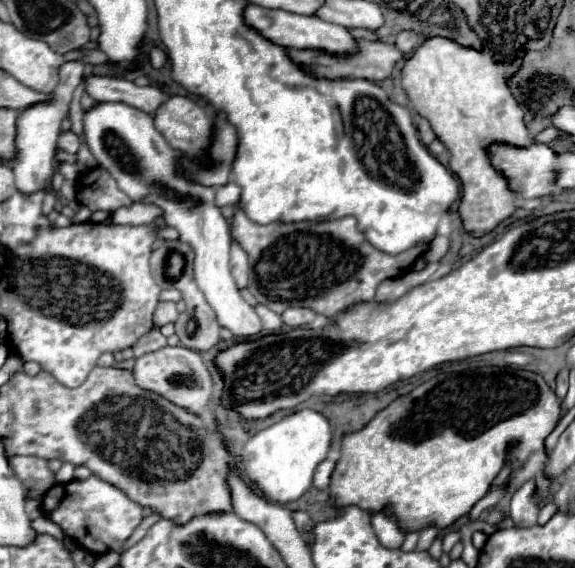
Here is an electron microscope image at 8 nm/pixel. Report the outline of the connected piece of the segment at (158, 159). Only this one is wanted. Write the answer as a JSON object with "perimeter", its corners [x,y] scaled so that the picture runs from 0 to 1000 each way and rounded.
{"perimeter":[[[170,180],[143,208],[146,250],[174,292],[181,292],[205,320],[209,335],[230,352],[271,359],[285,373],[292,398],[313,408],[313,423],[330,430],[341,444],[337,486],[341,500],[376,549],[383,574],[397,577],[410,595],[431,599],[452,588],[456,570],[442,542],[424,532],[410,511],[400,479],[400,401],[383,366],[372,359],[376,331],[327,320],[313,296],[313,271],[289,254],[289,243],[271,229],[261,201],[226,190],[223,183]]]}

